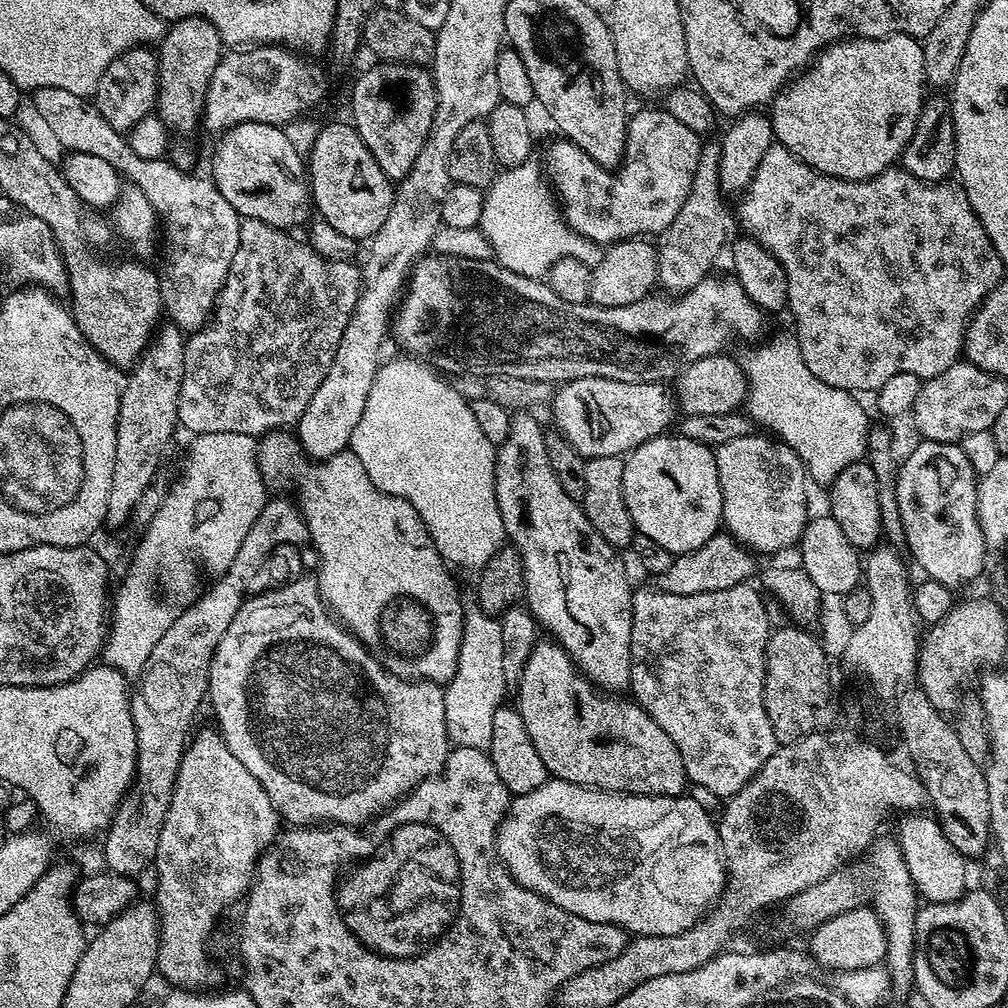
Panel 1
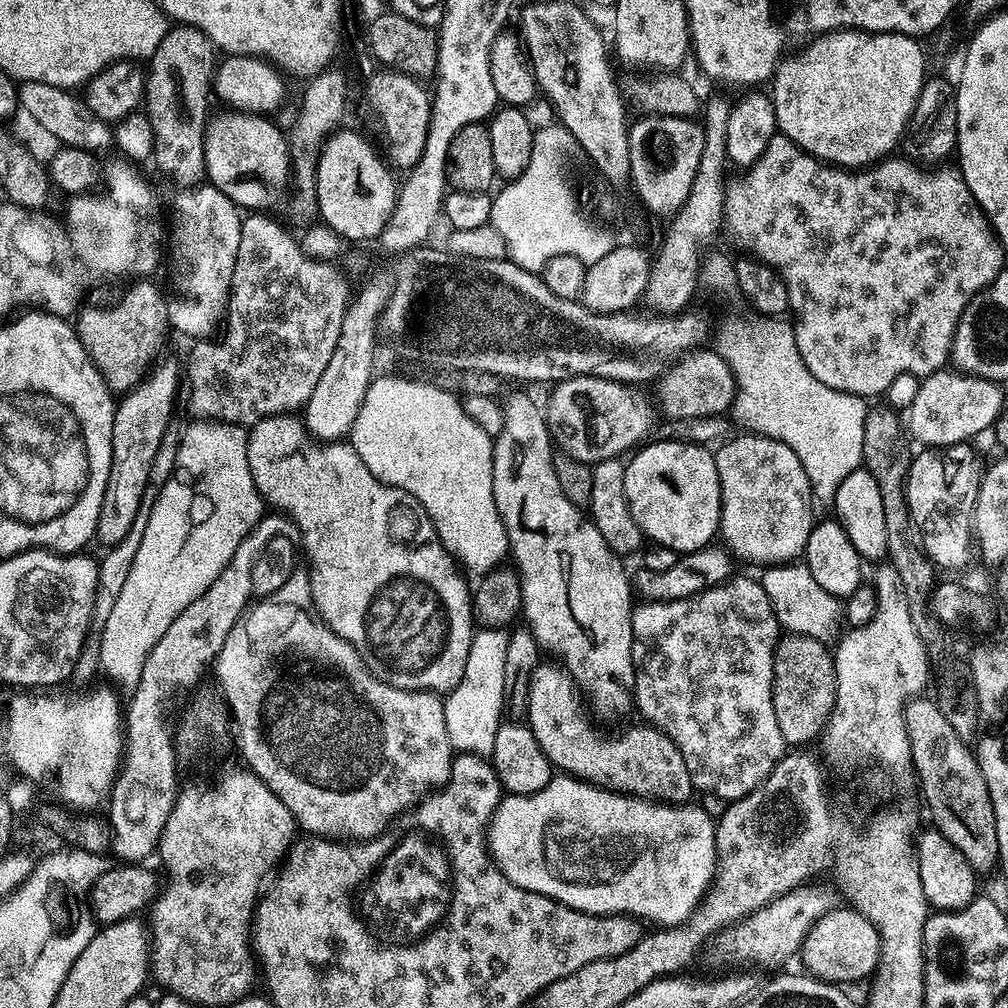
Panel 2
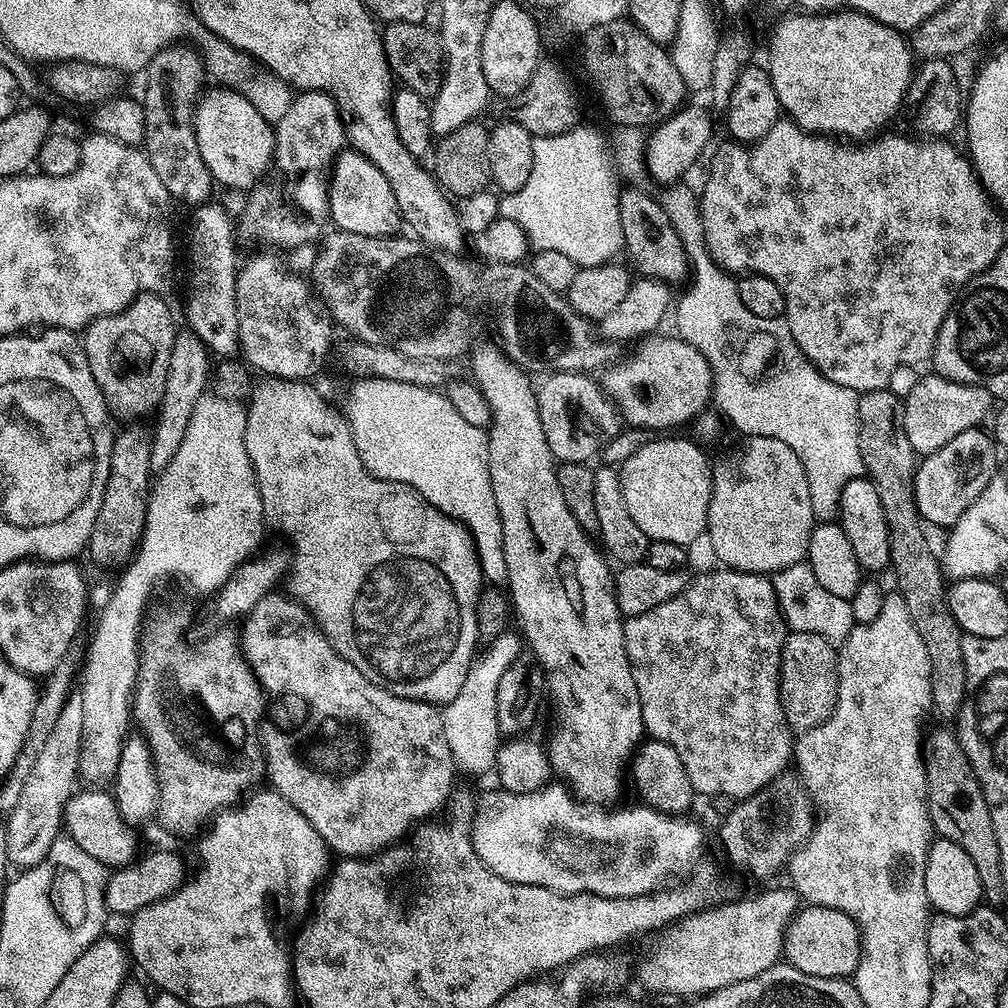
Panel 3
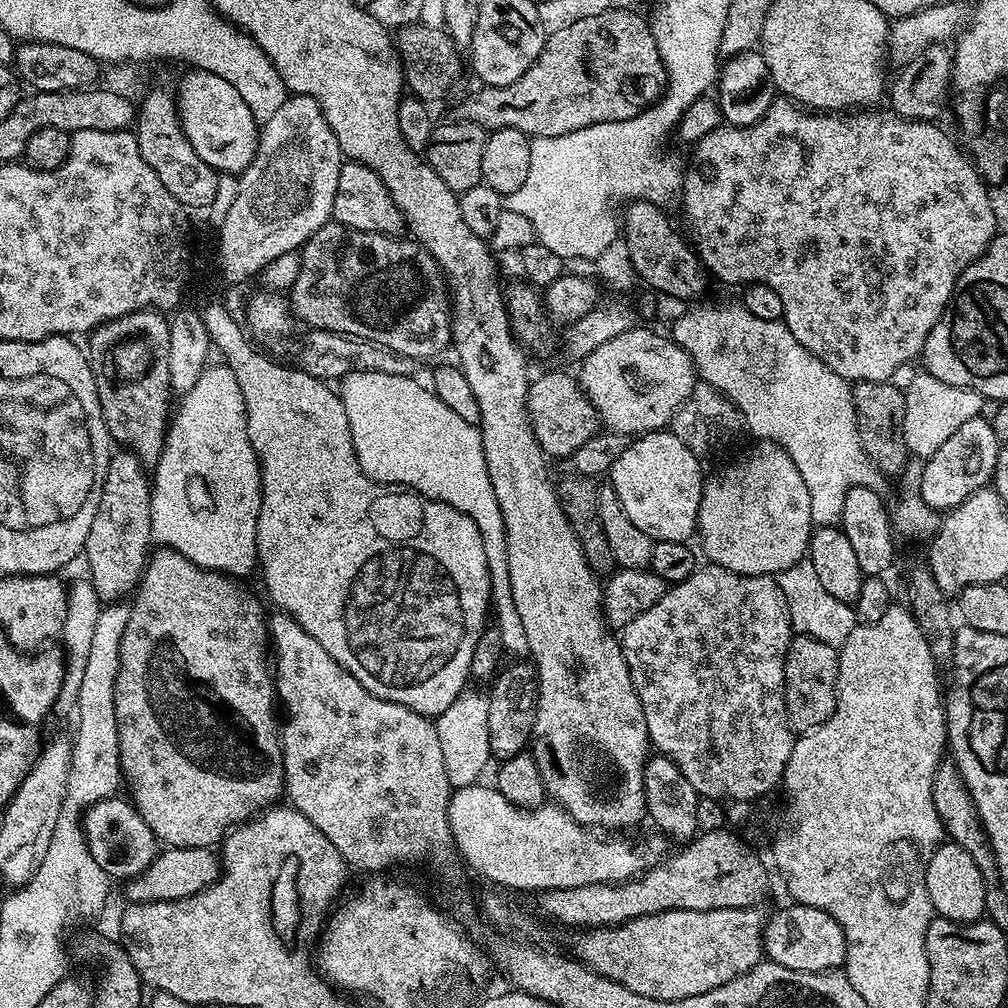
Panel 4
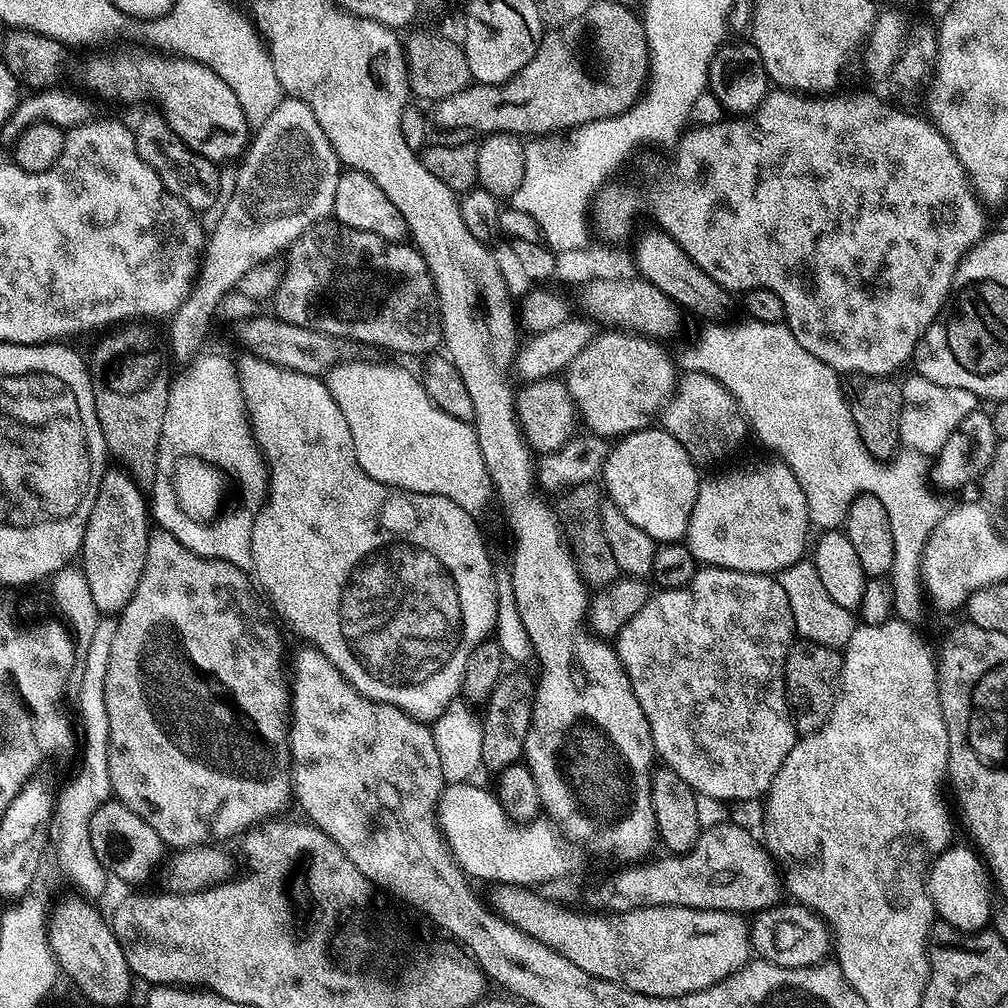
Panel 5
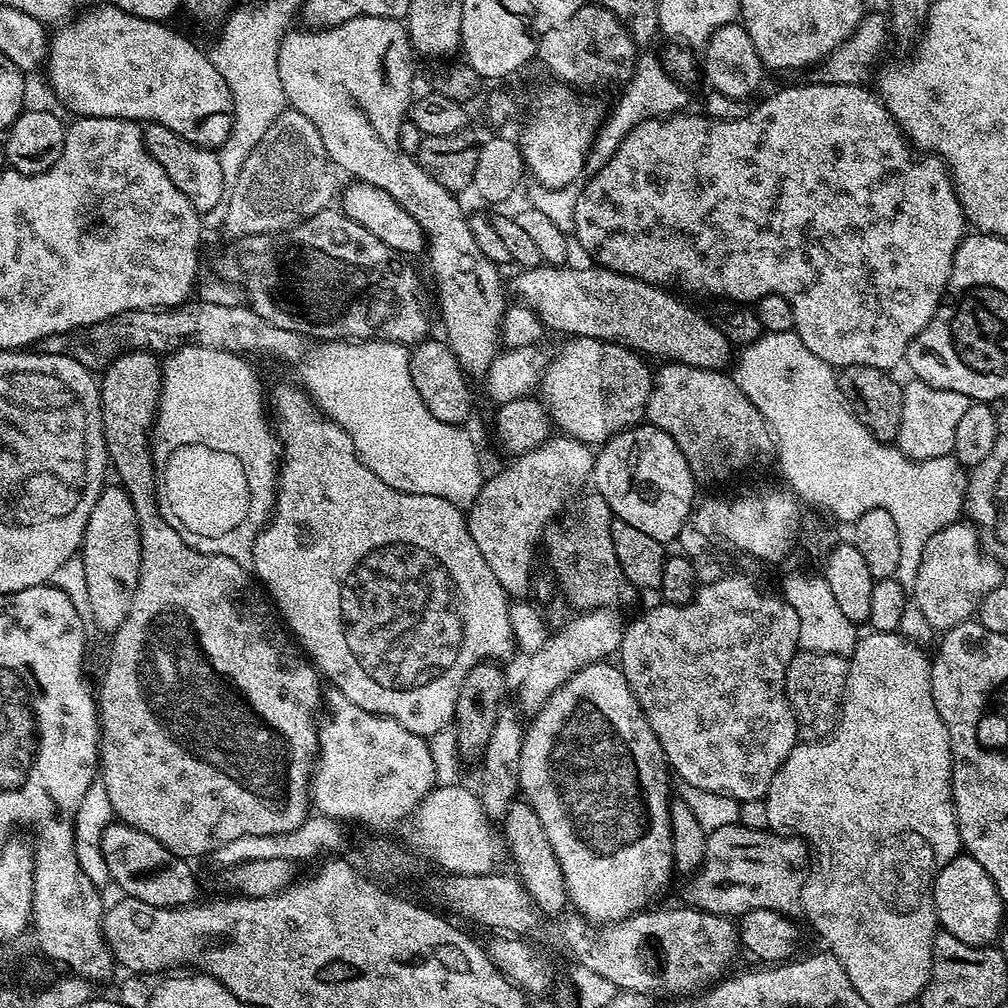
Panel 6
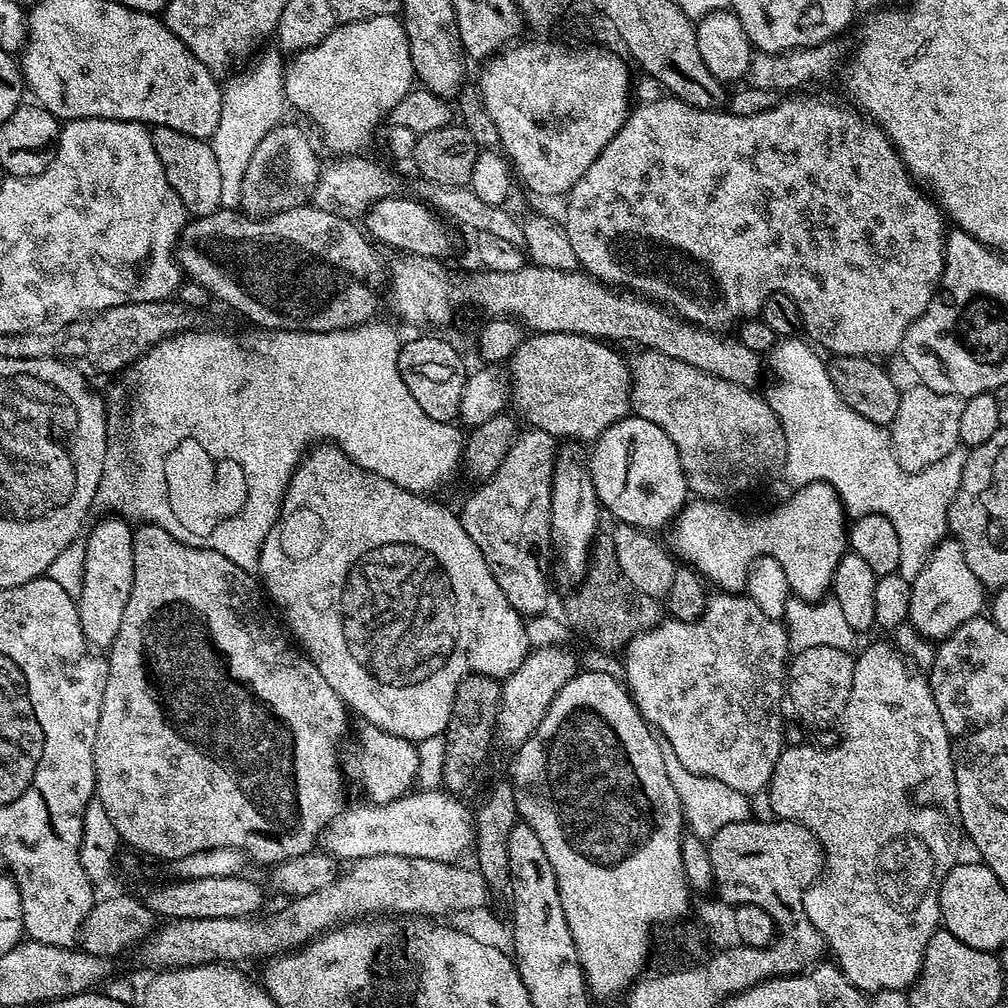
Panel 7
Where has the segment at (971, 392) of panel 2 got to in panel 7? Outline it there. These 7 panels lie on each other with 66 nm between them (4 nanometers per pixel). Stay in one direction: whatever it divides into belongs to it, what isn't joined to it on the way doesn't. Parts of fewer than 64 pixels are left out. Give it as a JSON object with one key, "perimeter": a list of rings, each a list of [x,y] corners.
{"perimeter":[[[917,383],[916,388],[904,388],[900,393],[898,414],[890,425],[892,453],[898,458],[898,466],[907,472],[921,472],[934,462],[942,462],[950,450],[961,447],[958,434],[965,397],[954,394],[938,394],[924,384]]]}

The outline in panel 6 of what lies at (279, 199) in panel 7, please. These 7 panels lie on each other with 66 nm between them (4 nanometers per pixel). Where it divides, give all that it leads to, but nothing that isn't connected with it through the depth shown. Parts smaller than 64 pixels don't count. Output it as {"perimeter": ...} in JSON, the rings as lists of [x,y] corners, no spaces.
{"perimeter":[[[286,108],[246,158],[230,196],[224,228],[234,238],[292,228],[333,203],[335,175],[334,165],[314,122]]]}

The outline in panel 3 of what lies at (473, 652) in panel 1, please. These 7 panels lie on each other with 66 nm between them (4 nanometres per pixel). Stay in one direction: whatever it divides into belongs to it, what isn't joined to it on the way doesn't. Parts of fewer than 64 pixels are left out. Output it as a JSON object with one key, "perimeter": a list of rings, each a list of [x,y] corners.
{"perimeter":[[[503,632],[483,645],[466,674],[466,682],[462,682],[462,690],[458,690],[449,704],[443,705],[446,746],[450,746],[452,761],[463,775],[464,772],[468,776],[484,776],[487,772],[489,775],[496,767],[496,755],[502,743],[498,730],[498,678],[506,674],[506,666],[522,651],[521,637],[517,633],[516,637],[514,632]]]}

